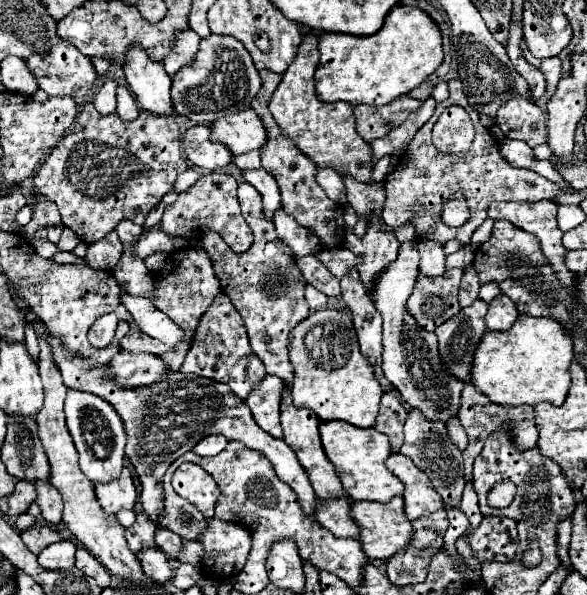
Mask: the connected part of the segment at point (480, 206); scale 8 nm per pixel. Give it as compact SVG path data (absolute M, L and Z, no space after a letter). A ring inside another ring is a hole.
M450 80L448 82L450 98L446 102L440 102L432 114L432 118L416 132L412 138L410 146L406 152L400 156L400 162L392 174L388 174L384 186L386 186L386 204L382 210L382 218L386 218L386 224L393 229L398 226L412 222L416 226L416 234L426 240L434 242L448 242L448 240L458 240L462 246L470 244L472 232L486 220L486 210L490 202L494 200L508 200L508 202L538 202L538 200L556 200L556 194L560 192L560 186L554 182L542 178L540 174L534 174L532 170L518 170L516 166L510 166L500 154L498 142L490 136L488 128L484 128L478 120L478 112L468 106L464 92L462 92L462 82L460 80ZM446 106L462 106L476 128L476 138L468 150L466 156L452 160L440 154L434 144L430 142L430 124L434 124ZM456 194L462 194L466 198L470 218L466 224L458 228L450 228L442 222L442 206Z

